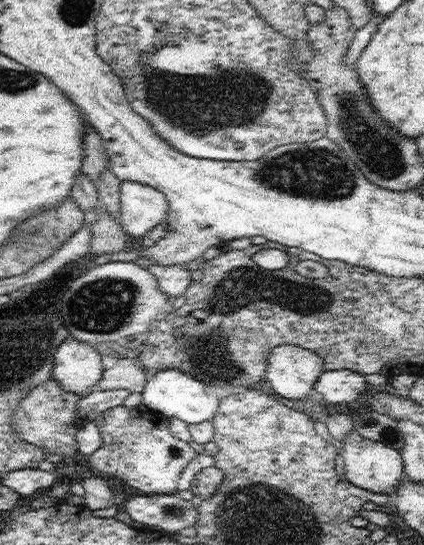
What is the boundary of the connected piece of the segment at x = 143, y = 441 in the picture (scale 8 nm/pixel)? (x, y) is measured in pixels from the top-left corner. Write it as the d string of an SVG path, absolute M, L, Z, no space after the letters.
M141 403L135 408L125 408L122 404L109 408L99 415L99 418L102 420L102 424L99 424L102 436L101 448L86 457L83 465L90 470L100 472L105 478L120 478L131 488L141 490L145 495L151 493L176 495L179 492L177 489L179 475L187 464L196 458L197 453L189 443L173 436L169 431L169 421L165 416L157 414Z

